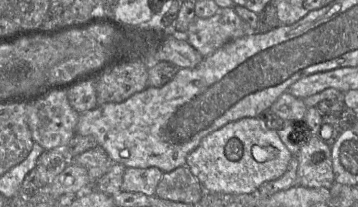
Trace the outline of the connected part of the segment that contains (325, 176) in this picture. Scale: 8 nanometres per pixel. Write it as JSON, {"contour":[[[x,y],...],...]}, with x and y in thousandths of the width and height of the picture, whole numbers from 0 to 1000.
{"contour":[[[888,652],[860,662],[832,739],[830,894],[858,908],[913,908],[933,884],[925,705]]]}

